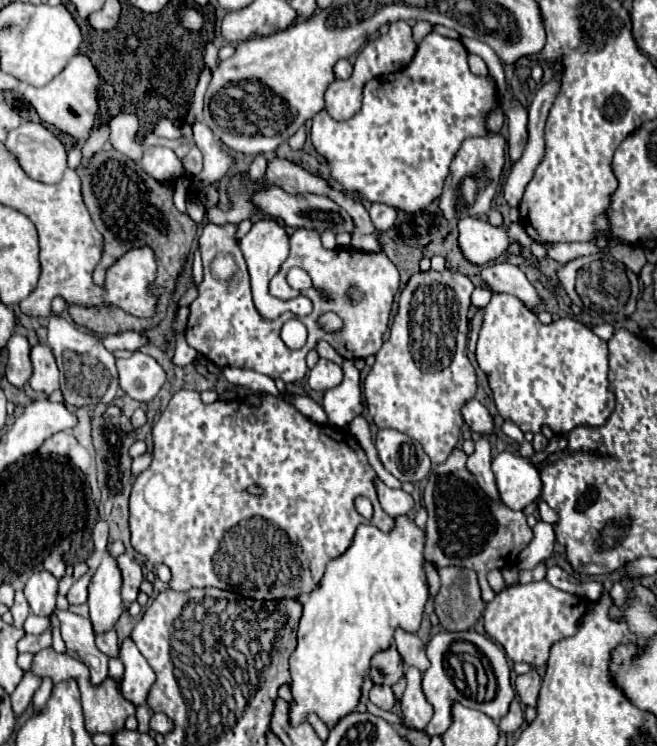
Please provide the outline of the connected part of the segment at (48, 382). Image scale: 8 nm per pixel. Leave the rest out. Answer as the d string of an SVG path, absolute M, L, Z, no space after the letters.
M34 345L30 351L30 359L32 359L32 367L34 373L30 377L30 387L38 393L46 393L50 395L52 391L58 389L58 367L56 367L56 359L52 355L52 349L48 345Z

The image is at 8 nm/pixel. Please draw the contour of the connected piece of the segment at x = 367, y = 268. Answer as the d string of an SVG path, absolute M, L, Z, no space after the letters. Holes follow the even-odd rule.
M296 229L289 237L289 244L290 257L284 261L278 275L274 275L270 281L270 295L282 301L288 301L298 295L306 295L308 299L312 299L314 303L312 313L308 317L300 317L300 321L308 329L308 347L316 347L316 343L324 339L344 359L366 359L368 355L376 355L378 349L382 347L382 341L384 341L382 335L388 327L390 305L400 285L398 269L390 261L390 257L386 253L364 253L364 251L344 249L344 247L326 249L320 241L320 233L308 231L308 229ZM290 267L304 269L312 279L312 287L304 291L294 291L286 283L286 271ZM326 311L334 311L336 315L342 317L344 321L342 333L330 335L318 327L316 319Z

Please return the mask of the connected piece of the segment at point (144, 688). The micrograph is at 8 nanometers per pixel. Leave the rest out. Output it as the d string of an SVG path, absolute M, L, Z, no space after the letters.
M126 637L120 645L120 659L124 663L124 679L122 679L122 695L134 705L144 705L146 695L156 681L156 675L148 661L142 657L138 647Z

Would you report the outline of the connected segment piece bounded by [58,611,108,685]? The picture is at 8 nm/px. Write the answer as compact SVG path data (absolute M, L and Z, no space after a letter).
M60 611L58 619L62 623L62 639L66 643L66 655L80 659L90 669L92 685L102 683L108 677L108 657L98 651L94 643L94 631L90 619L74 615L70 611Z

